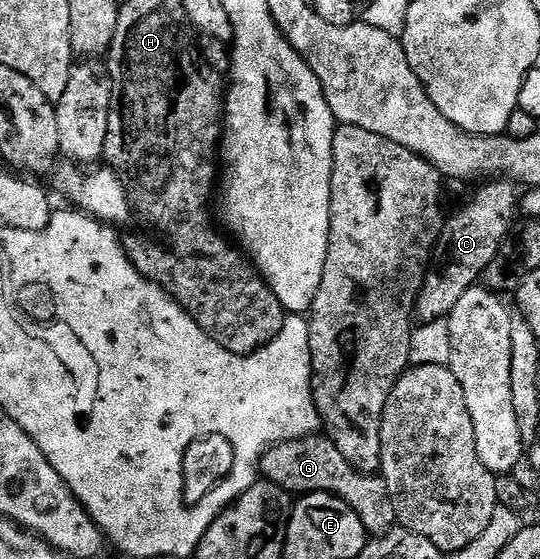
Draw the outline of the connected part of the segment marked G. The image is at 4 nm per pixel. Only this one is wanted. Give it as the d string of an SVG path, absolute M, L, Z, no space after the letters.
M328 436L300 437L294 441L285 441L281 445L274 445L261 458L259 473L262 478L267 479L268 484L277 485L290 495L330 493L339 499L343 499L343 503L347 503L347 507L351 507L351 511L355 511L355 515L359 515L365 532L370 538L384 537L386 533L390 533L397 525L395 503L391 503L391 495L387 491L387 483L384 479L379 475L360 473L358 469L351 467L351 463L347 463L347 459L343 459L342 453L339 452L339 447L335 447L335 443L329 440Z

